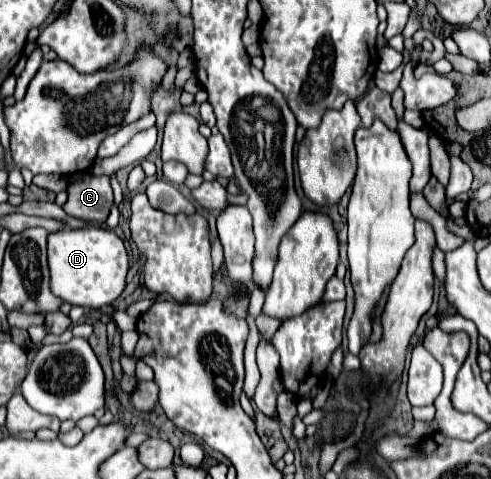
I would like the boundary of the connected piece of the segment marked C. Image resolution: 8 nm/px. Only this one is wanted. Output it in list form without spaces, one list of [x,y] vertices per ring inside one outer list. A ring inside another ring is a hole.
[[[78,175],[74,183],[68,187],[68,201],[64,211],[70,217],[78,217],[82,221],[106,223],[110,207],[114,205],[114,195],[110,187],[110,179],[106,175]]]

